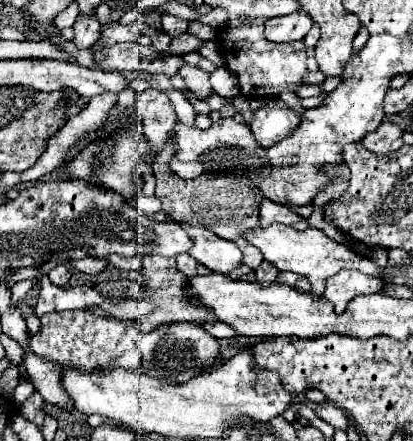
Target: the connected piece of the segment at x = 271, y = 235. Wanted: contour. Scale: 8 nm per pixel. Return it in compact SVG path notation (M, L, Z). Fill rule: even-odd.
M269 225L269 227L255 227L255 229L247 229L241 231L241 235L263 253L263 259L269 261L273 267L277 267L279 271L293 271L297 275L305 275L311 283L311 295L313 297L323 297L323 281L329 275L335 275L341 269L357 269L363 271L367 275L377 275L381 279L387 277L385 271L377 271L375 263L371 259L365 259L357 253L353 253L351 249L347 249L341 243L335 243L333 239L329 239L323 231L319 229L305 229L305 231L295 231L293 227L287 225Z

